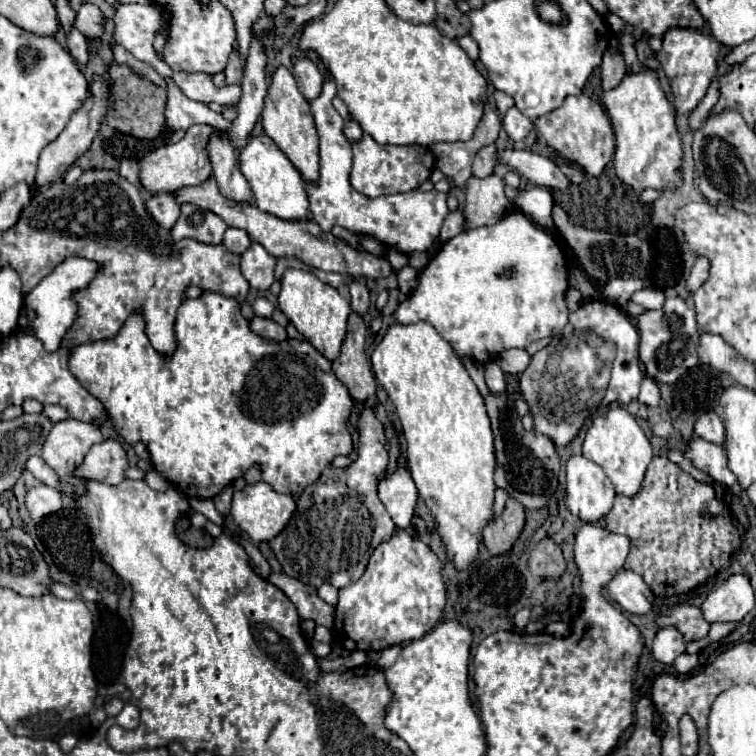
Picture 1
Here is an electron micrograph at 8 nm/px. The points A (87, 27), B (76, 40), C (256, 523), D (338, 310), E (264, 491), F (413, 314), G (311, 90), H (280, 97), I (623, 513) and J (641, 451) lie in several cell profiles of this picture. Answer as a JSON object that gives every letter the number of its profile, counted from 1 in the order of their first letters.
{"A":1,"B":2,"C":3,"D":4,"E":3,"F":5,"G":6,"H":7,"I":8,"J":9}

